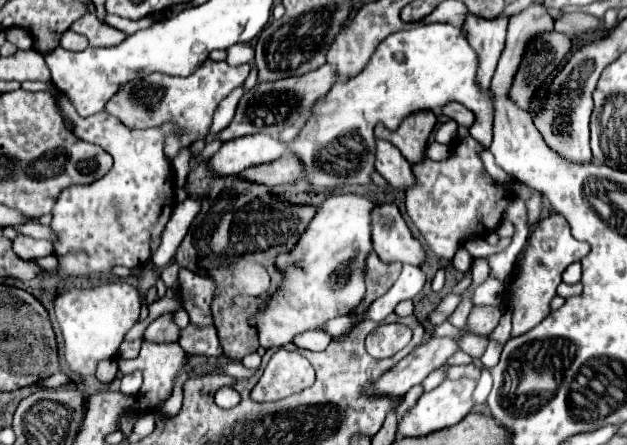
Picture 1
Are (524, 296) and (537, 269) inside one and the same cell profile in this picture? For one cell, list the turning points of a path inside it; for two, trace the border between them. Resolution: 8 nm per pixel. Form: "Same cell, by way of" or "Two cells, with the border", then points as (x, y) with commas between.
Same cell, by way of (536, 286)

